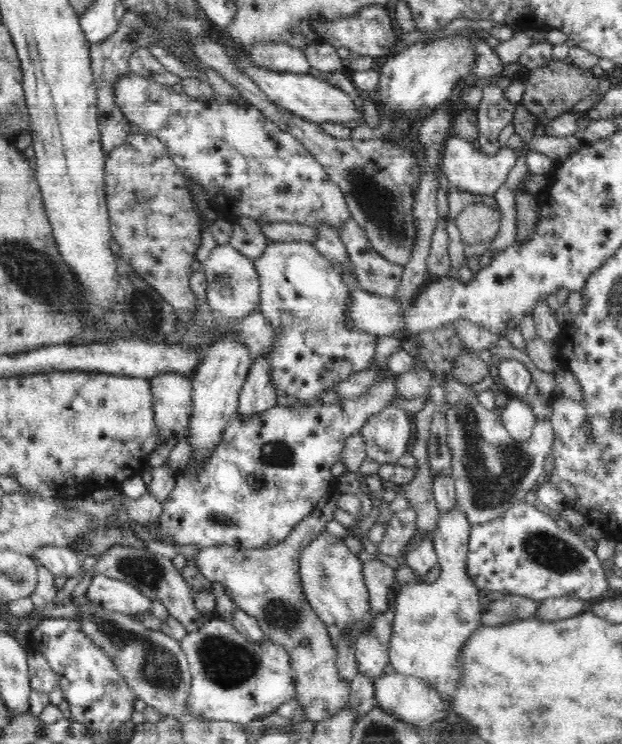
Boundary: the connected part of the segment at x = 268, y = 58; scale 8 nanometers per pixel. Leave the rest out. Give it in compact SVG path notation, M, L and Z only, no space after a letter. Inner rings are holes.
M284 42L256 46L256 48L250 49L249 56L257 67L266 68L273 72L300 75L310 73L311 65L308 63L305 52Z

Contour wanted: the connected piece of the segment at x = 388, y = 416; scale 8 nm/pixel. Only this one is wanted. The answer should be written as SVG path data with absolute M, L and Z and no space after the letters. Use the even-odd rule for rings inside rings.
M388 405L370 416L360 432L366 441L367 458L380 465L393 465L406 453L412 438L412 415L398 406Z

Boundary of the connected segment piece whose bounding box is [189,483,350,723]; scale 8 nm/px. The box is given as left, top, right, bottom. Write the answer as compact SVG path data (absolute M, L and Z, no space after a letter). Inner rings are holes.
M336 483L332 486L332 494L324 495L312 514L304 518L292 530L290 536L280 542L277 546L269 548L240 549L232 546L212 546L212 548L203 547L198 554L192 556L189 564L194 564L198 571L209 581L222 584L226 593L230 596L231 603L236 604L240 610L253 616L258 621L260 628L266 636L266 640L276 644L286 651L292 657L291 667L295 671L295 701L302 707L305 714L305 720L311 720L314 723L326 720L334 714L346 710L348 698L350 698L350 683L340 677L336 669L337 648L333 644L332 637L328 634L328 626L322 622L322 619L312 610L308 603L300 583L299 559L302 556L302 550L312 544L314 538L318 538L320 533L326 531L326 525L333 520L334 512L339 509L337 498L340 492L337 490Z

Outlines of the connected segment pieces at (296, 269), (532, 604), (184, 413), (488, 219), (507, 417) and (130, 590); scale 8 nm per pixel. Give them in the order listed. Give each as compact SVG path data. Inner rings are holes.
M278 241L268 244L263 254L254 260L260 279L260 301L258 311L269 322L275 332L273 347L263 354L271 366L270 374L278 396L304 400L319 400L326 390L344 382L357 371L368 368L376 356L378 335L348 327L351 285L344 283L341 271L320 254L313 243Z
M487 593L480 597L483 613L481 621L486 626L500 626L536 615L540 601L508 593Z
M176 372L158 374L150 379L152 406L156 417L156 432L160 444L171 435L186 436L191 413L192 385L187 377Z
M470 203L455 216L463 244L471 245L492 240L501 225L501 212L486 204Z
M510 398L505 408L499 411L505 429L514 440L525 441L531 437L538 420L526 398Z
M96 574L90 580L86 597L104 609L138 616L152 609L151 600L138 589L104 574Z

